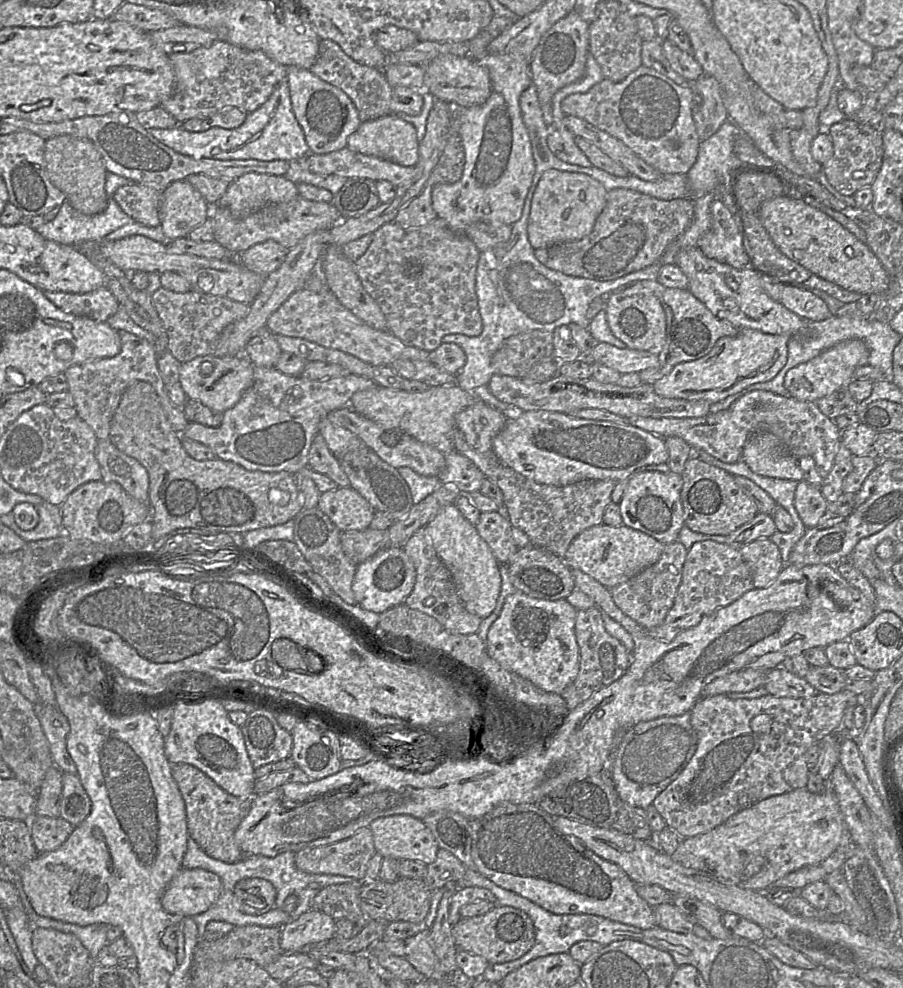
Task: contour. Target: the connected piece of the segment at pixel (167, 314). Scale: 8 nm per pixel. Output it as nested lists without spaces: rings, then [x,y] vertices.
[[[163,287],[151,294],[153,305],[168,337],[168,351],[185,363],[199,356],[212,355],[223,330],[246,317],[250,306],[223,296],[191,290],[177,293]]]

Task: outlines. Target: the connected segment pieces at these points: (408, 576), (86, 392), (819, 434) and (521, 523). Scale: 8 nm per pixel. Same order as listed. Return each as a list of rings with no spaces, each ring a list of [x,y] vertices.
[[[401,548],[382,549],[357,565],[352,583],[356,604],[361,608],[380,614],[402,604],[415,584],[415,568],[409,556]]]
[[[118,331],[121,339],[120,352],[111,358],[102,358],[74,365],[64,375],[77,412],[94,431],[98,440],[108,439],[110,423],[125,390],[135,381],[149,382],[155,389],[171,427],[181,434],[189,421],[181,408],[174,406],[166,392],[164,381],[157,366],[157,354],[153,343],[125,331]]]
[[[753,390],[739,397],[729,408],[697,418],[629,418],[630,425],[658,435],[664,439],[676,436],[695,450],[704,450],[725,463],[741,460],[743,447],[749,436],[767,432],[777,437],[789,454],[797,460],[804,456],[814,459],[822,478],[830,472],[838,450],[841,430],[824,415],[816,402],[801,401],[767,390]]]
[[[455,421],[455,428],[454,428],[454,447],[457,452],[459,452],[460,454],[469,458],[481,470],[481,472],[484,474],[485,478],[488,478],[489,480],[494,482],[499,487],[499,489],[502,491],[503,499],[504,499],[504,507],[507,511],[507,518],[509,519],[512,526],[523,531],[529,537],[532,545],[543,548],[545,550],[548,550],[562,559],[564,558],[566,551],[567,551],[569,545],[571,544],[571,542],[581,532],[583,532],[584,530],[586,530],[590,527],[593,527],[593,526],[603,523],[604,511],[607,508],[607,506],[610,503],[612,503],[611,502],[611,494],[612,494],[612,491],[617,483],[616,481],[613,481],[613,480],[582,480],[582,481],[578,481],[578,482],[568,484],[565,486],[553,486],[553,485],[545,485],[545,484],[537,483],[537,482],[523,476],[522,474],[514,471],[513,469],[511,469],[510,467],[508,467],[507,465],[502,463],[499,460],[499,458],[495,455],[494,451],[481,453],[481,452],[475,450],[474,448],[472,448],[469,445],[469,443],[466,441],[464,434],[456,427],[456,421]]]

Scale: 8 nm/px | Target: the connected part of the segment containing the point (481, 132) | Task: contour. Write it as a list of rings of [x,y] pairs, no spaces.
[[[483,29],[468,41],[468,56],[465,57],[470,57],[486,67],[492,83],[492,92],[481,105],[457,108],[459,136],[465,154],[462,175],[456,182],[435,186],[431,196],[437,218],[445,220],[451,229],[460,233],[465,233],[466,229],[475,222],[484,221],[496,225],[514,224],[522,214],[525,198],[535,173],[532,146],[520,108],[520,97],[532,84],[530,61],[517,55],[489,54],[487,46],[496,36]]]

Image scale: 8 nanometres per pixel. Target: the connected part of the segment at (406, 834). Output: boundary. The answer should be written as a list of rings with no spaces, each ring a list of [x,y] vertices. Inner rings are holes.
[[[391,815],[375,819],[368,826],[373,833],[375,849],[383,857],[397,860],[413,860],[425,865],[433,863],[440,849],[431,831],[422,819],[411,815]]]

